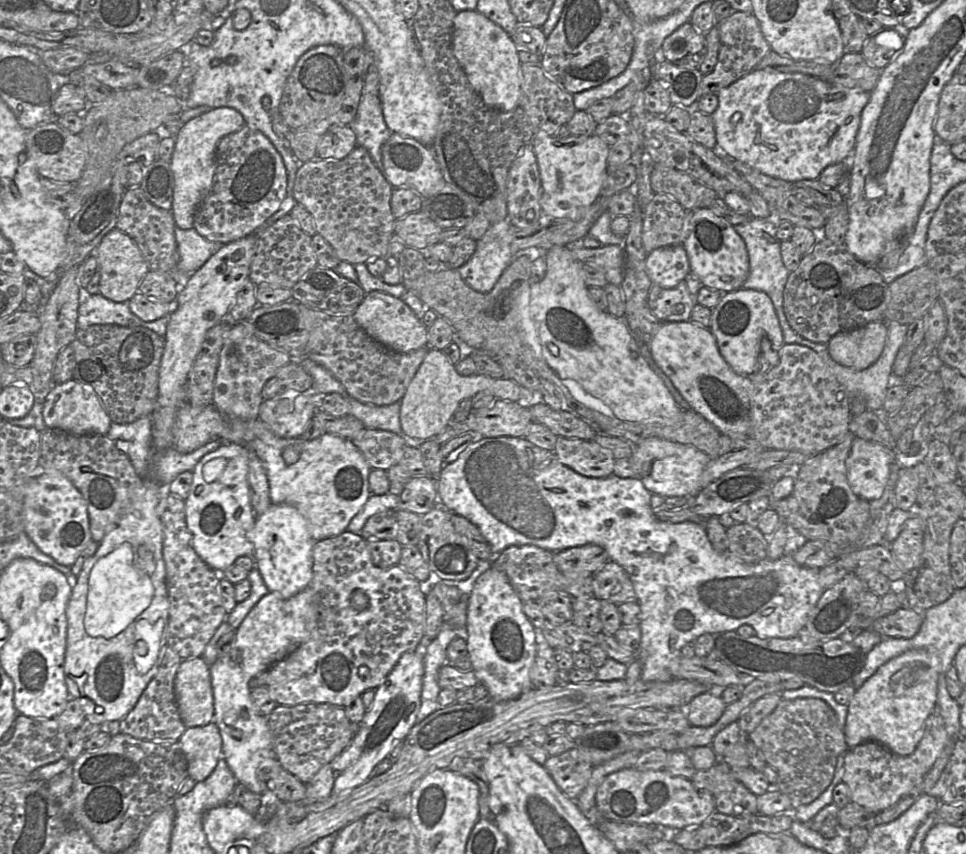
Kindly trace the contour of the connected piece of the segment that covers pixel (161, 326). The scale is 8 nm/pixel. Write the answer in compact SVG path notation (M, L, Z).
M97 293L94 295L86 295L82 298L78 308L77 328L85 329L96 324L112 324L124 327L145 327L164 338L168 322L169 316L164 316L149 322L143 321L130 310L128 303L114 302Z

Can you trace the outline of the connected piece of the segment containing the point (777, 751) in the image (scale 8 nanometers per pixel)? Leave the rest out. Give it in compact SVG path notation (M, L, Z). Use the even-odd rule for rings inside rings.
M818 698L782 699L747 739L757 746L767 764L778 773L775 788L790 798L793 809L810 804L828 788L838 756L849 749L834 710Z

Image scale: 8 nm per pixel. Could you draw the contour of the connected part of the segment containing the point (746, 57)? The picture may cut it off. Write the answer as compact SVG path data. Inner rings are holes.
M735 11L718 25L720 47L718 60L713 71L704 75L699 90L699 98L716 94L723 88L753 71L771 48L764 38L760 25L753 13Z

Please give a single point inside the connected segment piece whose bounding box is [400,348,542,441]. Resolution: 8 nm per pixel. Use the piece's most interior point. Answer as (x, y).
(433, 395)

